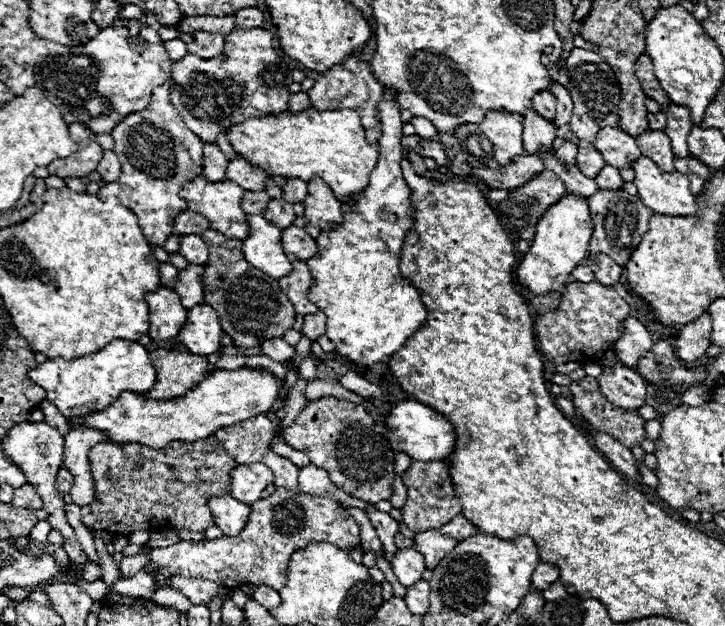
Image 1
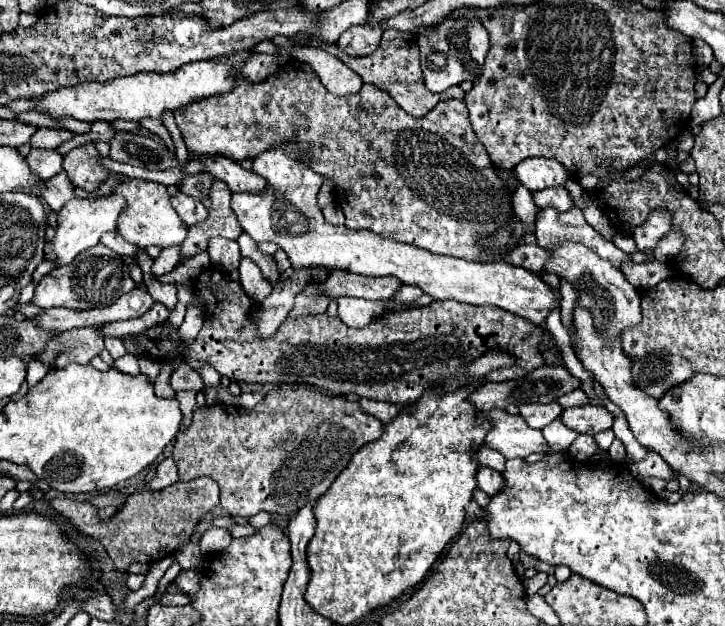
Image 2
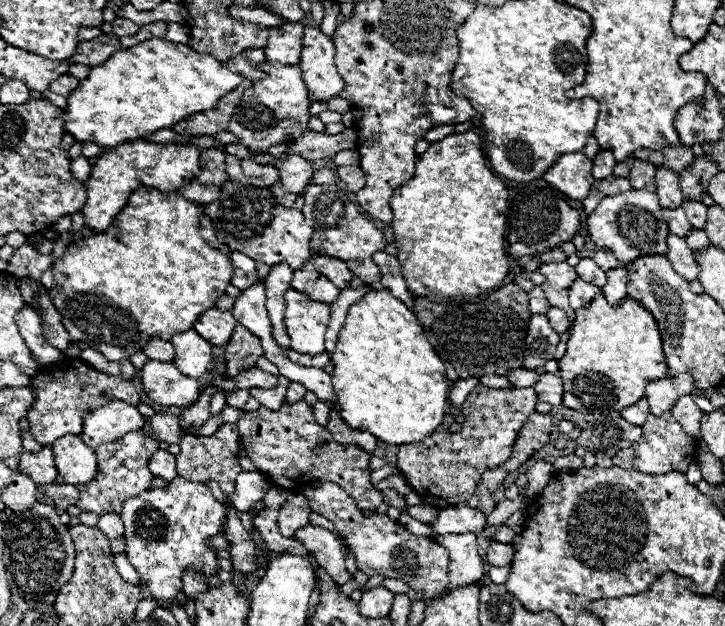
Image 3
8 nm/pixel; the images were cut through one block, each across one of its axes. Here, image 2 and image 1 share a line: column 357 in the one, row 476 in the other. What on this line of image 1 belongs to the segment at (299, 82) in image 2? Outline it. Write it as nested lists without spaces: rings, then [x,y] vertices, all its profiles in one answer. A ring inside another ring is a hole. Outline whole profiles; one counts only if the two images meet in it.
[[[214,434],[196,442],[170,442],[168,446],[156,450],[138,442],[118,446],[114,442],[100,442],[90,448],[88,454],[92,478],[94,478],[94,500],[82,508],[82,524],[94,530],[108,530],[112,534],[132,534],[136,530],[150,528],[178,528],[178,530],[192,530],[204,532],[208,526],[214,524],[208,498],[224,496],[230,492],[230,470],[236,466],[236,460],[222,450],[222,444]]]

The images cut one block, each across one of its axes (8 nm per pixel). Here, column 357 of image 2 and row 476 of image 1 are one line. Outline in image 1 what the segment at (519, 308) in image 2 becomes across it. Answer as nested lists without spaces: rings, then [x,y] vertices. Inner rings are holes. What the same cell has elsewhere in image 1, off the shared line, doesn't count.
[[[238,464],[230,472],[230,496],[244,504],[252,504],[260,500],[262,490],[272,484],[272,480],[274,474],[266,464]]]

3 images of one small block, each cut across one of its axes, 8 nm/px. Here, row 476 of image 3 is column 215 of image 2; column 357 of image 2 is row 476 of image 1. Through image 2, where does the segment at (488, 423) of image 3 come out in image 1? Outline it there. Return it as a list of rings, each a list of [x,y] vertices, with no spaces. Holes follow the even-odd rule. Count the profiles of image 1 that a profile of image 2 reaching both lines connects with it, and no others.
[[[432,460],[432,462],[410,462],[410,468],[402,476],[406,486],[406,502],[402,506],[402,518],[404,524],[412,532],[424,532],[424,530],[440,530],[444,524],[448,524],[454,516],[462,512],[462,504],[454,494],[454,484],[450,476],[450,468],[444,460]]]

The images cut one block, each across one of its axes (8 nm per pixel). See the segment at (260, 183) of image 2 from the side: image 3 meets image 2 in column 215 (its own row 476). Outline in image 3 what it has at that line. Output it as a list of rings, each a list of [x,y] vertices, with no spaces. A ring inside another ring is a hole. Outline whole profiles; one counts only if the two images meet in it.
[[[158,448],[158,450],[150,456],[148,464],[150,464],[150,472],[152,472],[154,476],[166,480],[166,482],[172,482],[172,480],[178,476],[178,474],[176,474],[176,458],[174,458],[172,454],[168,454],[166,450],[160,450],[160,448]]]

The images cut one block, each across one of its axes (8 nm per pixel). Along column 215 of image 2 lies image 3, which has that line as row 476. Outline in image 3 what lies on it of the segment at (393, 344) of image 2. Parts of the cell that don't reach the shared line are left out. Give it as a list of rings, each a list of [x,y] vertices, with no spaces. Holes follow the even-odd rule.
[[[304,400],[284,404],[276,412],[264,406],[254,412],[242,412],[236,424],[238,442],[244,446],[246,456],[274,484],[292,490],[310,480],[334,480],[350,498],[354,498],[358,508],[376,508],[382,504],[382,494],[370,484],[370,454],[356,446],[338,444],[332,434],[314,420],[312,408]]]

